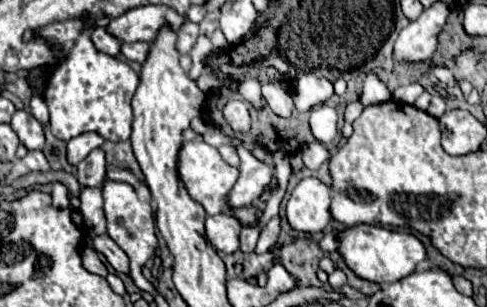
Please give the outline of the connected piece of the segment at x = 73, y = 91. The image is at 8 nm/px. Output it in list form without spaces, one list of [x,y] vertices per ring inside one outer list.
[[[80,20],[56,22],[36,32],[26,32],[24,38],[30,40],[34,34],[44,36],[64,56],[52,72],[44,92],[52,134],[64,142],[84,132],[96,132],[112,142],[128,140],[132,128],[130,98],[138,86],[138,74],[124,60],[96,52],[90,40],[92,28],[84,28]]]

